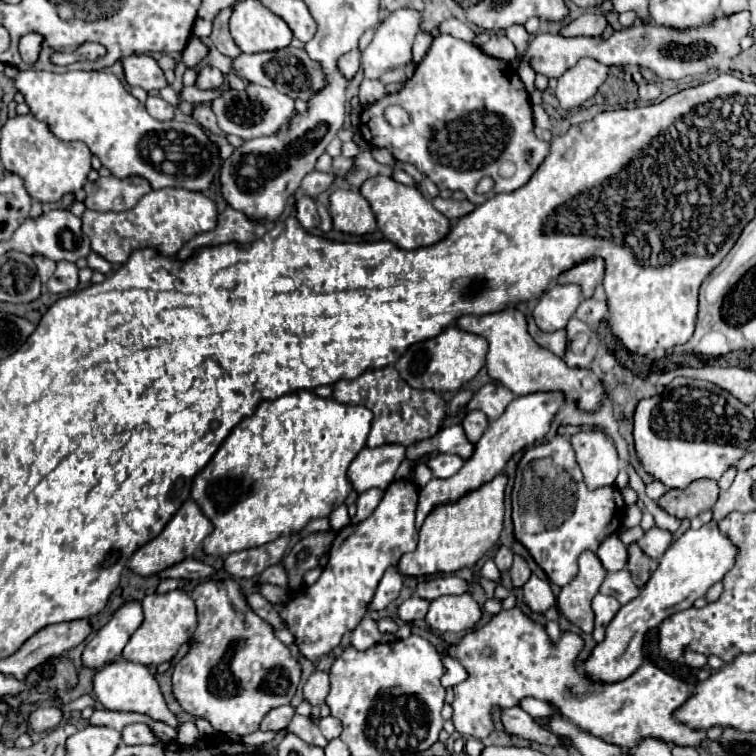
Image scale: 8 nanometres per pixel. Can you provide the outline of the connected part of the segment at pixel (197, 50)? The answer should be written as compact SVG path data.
M191 37L191 41L183 49L183 65L187 69L195 67L205 55L207 55L207 47L201 43L201 39L199 37Z

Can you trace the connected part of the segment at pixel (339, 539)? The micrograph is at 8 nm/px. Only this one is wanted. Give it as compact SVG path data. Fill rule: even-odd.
M393 481L377 509L361 523L347 525L335 533L329 551L329 563L325 565L317 583L291 593L291 601L281 605L287 629L295 635L295 643L307 659L319 659L339 645L347 631L353 631L367 613L367 605L375 595L375 589L383 573L395 565L401 555L415 551L415 507L419 487L413 481Z

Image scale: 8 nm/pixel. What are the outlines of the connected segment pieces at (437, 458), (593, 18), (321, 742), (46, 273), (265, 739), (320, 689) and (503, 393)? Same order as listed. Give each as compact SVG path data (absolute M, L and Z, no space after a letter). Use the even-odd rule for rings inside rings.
M437 453L433 457L429 457L427 465L433 469L433 477L445 479L451 477L453 473L457 473L461 469L465 461L459 455L447 455L447 453Z
M587 11L585 15L577 17L575 21L571 21L569 25L565 25L561 29L561 35L563 37L577 37L577 35L587 35L587 37L593 37L593 35L601 35L605 29L609 27L609 21L603 13L593 13L593 11Z
M295 715L295 717L291 719L291 723L287 725L285 731L299 735L303 741L307 741L307 743L311 743L311 745L317 745L317 747L325 747L325 745L327 745L327 739L321 735L317 723L313 723L309 717ZM297 723L299 723L299 731L297 731Z
M33 255L33 261L35 261L35 265L37 265L37 273L39 273L41 281L45 283L45 281L47 281L47 279L53 275L55 261L51 261L51 259L43 257L43 255Z
M257 731L257 733L245 735L245 737L243 737L243 741L245 741L245 743L249 743L249 745L261 745L261 743L269 743L275 735L277 735L277 733L273 733L273 731L267 731L267 733Z
M313 671L303 687L303 697L311 705L321 705L329 693L329 675L325 671Z
M487 383L473 395L473 399L466 406L466 412L479 409L487 415L489 421L495 421L503 415L505 407L511 401L513 401L513 393L507 387L497 385L497 383Z

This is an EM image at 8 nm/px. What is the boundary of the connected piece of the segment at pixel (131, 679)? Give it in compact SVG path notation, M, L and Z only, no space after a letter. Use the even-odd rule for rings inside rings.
M117 659L109 665L105 665L103 669L97 671L95 679L93 679L93 689L97 699L103 703L105 709L109 711L133 711L133 713L143 713L155 721L163 721L169 727L179 727L181 723L177 721L177 717L167 709L161 687L157 683L157 679L151 675L151 671L145 665L139 663L129 663L125 659Z

